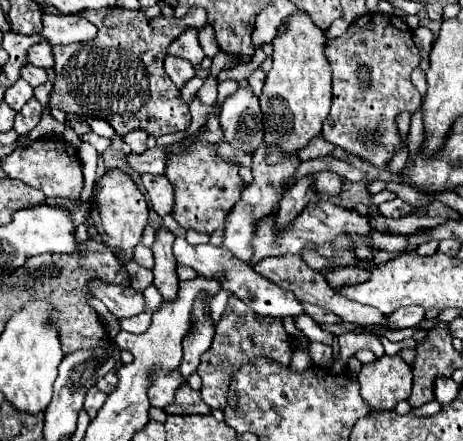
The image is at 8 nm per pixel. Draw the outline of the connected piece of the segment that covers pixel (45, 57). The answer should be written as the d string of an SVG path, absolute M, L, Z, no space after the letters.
M40 42L40 44L34 44L30 50L28 50L28 60L40 68L52 68L54 66L54 58L52 58L52 46L48 42Z

